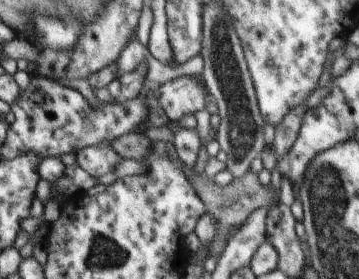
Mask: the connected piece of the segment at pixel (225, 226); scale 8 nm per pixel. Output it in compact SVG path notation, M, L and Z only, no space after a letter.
M182 161L180 163L184 175L186 175L195 192L200 196L200 199L203 200L207 212L210 212L218 220L217 236L211 242L211 247L209 248L209 255L214 254L218 259L227 245L226 233L228 229L234 227L234 225L241 226L253 211L264 206L269 207L273 201L273 197L276 196L274 189L271 185L270 190L262 186L258 182L258 175L252 171L249 171L244 177L234 178L228 185L220 187L214 182L213 178L206 177L204 173L198 174L193 167Z

